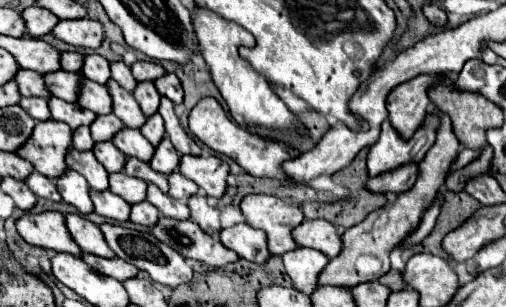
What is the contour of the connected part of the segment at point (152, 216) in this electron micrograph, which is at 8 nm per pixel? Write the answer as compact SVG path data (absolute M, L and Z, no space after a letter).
M138 202L132 204L130 208L130 220L134 224L142 224L142 226L152 226L156 222L156 216L160 216L160 212L150 204L150 202Z

